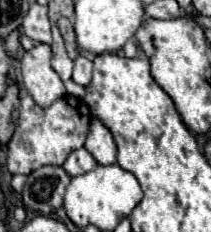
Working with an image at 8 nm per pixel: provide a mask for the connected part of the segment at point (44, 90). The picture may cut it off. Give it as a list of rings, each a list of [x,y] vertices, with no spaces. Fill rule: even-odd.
[[[38,43],[34,49],[24,51],[20,59],[22,83],[40,107],[50,107],[56,99],[66,95],[64,83],[50,67],[50,45]]]

